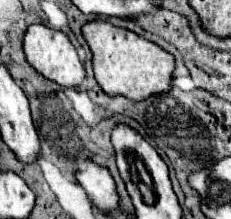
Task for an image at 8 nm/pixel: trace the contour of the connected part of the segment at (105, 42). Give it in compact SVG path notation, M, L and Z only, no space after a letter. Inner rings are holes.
M94 19L82 27L84 39L92 49L94 77L108 95L124 95L132 101L142 101L150 95L164 93L172 87L174 55L160 45L136 35L134 31L112 25L110 21Z

